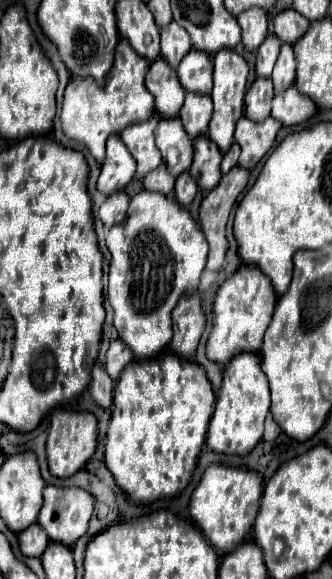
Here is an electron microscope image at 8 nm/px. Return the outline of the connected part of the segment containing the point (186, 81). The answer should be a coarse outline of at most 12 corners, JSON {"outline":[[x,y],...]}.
{"outline":[[191,50],[177,76],[187,92],[209,94],[213,62],[205,52]]}

